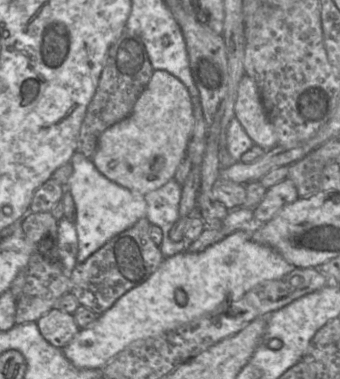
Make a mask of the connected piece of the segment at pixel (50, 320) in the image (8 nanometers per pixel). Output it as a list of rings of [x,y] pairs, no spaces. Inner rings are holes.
[[[57,309],[49,311],[36,323],[43,338],[60,349],[63,349],[80,330],[73,314]]]

